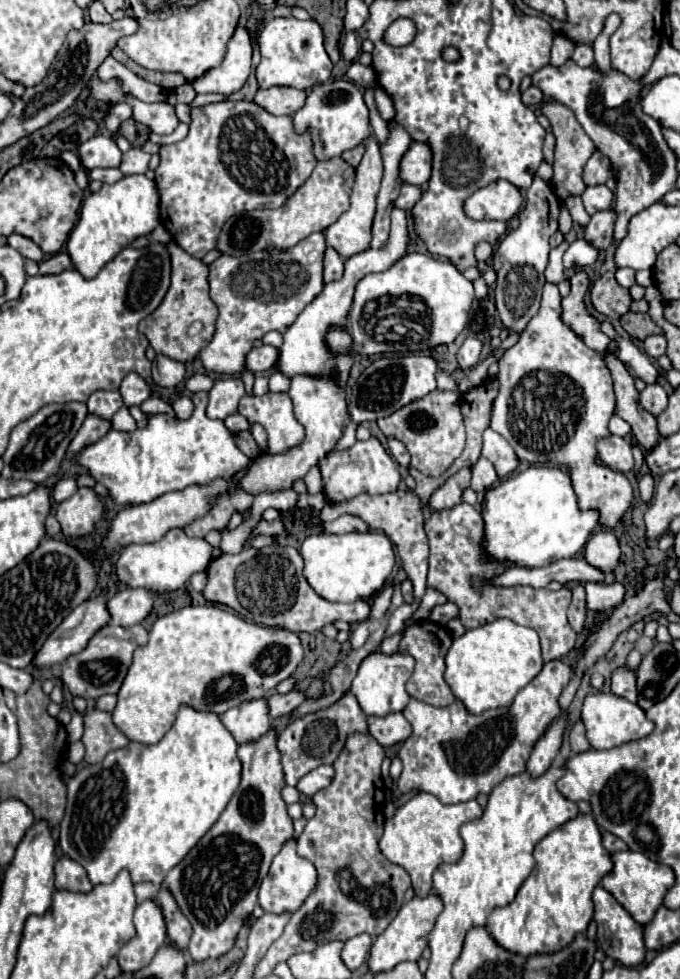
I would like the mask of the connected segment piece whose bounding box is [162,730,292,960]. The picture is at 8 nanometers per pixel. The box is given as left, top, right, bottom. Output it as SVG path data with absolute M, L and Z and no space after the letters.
M266 732L258 742L238 746L238 758L242 762L242 782L228 802L226 810L220 814L216 824L206 832L206 836L190 850L190 854L168 872L164 884L176 898L180 910L190 918L194 934L190 938L188 952L192 960L220 958L234 948L236 936L244 920L252 914L258 904L258 888L262 878L268 874L272 858L280 852L284 842L292 838L292 820L286 812L286 802L280 796L284 788L284 774L280 764L280 754L276 748L276 732Z

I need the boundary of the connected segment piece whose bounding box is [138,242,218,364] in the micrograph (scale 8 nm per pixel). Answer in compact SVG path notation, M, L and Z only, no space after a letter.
M174 242L166 244L166 248L172 260L172 284L162 304L148 318L144 318L138 328L158 354L186 364L192 362L200 354L200 350L212 340L218 308L208 294L208 266L202 260L186 254Z

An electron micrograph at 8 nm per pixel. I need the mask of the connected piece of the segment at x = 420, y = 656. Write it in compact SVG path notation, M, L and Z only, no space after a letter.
M418 622L404 632L404 638L402 638L398 650L412 654L416 660L414 674L410 676L410 680L406 684L406 692L410 694L410 698L422 700L436 708L450 706L456 700L450 686L444 682L444 656L446 656L450 644L452 644L452 640L448 640L448 632L440 630L434 622Z

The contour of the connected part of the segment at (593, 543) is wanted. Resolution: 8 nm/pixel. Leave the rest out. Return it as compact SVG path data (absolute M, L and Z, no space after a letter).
M598 530L592 534L592 538L586 542L584 558L590 566L610 574L620 562L620 546L616 536L610 530Z

